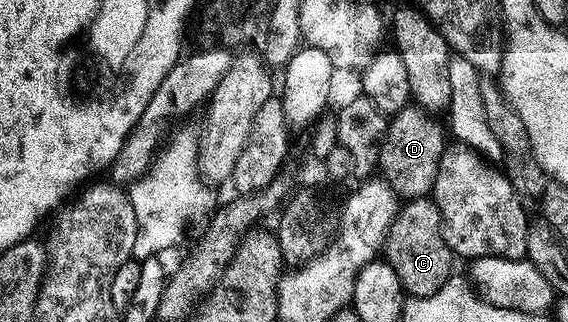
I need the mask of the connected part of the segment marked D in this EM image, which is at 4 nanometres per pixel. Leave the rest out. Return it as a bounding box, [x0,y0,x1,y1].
[378,105,446,200]

